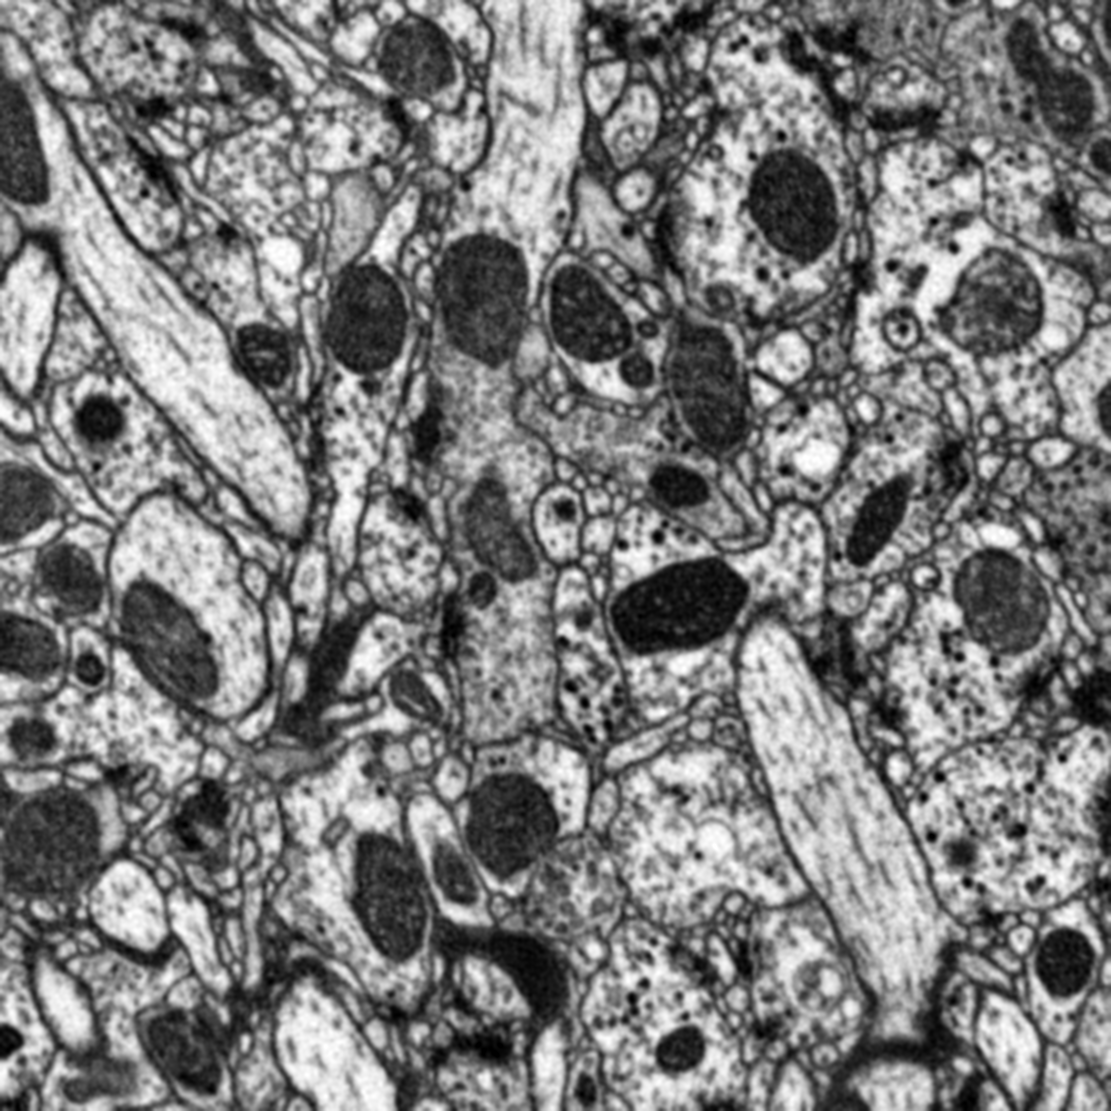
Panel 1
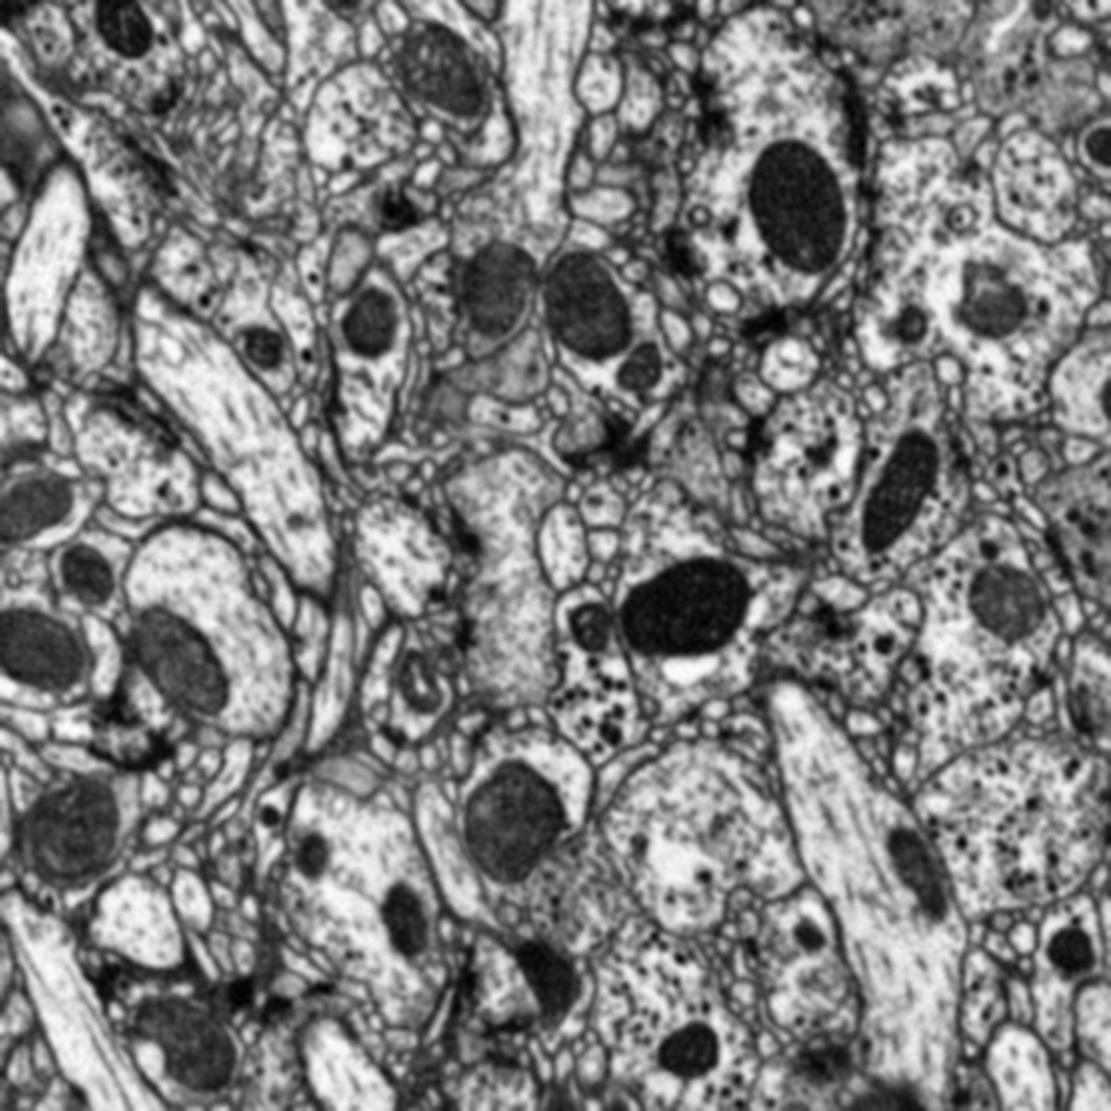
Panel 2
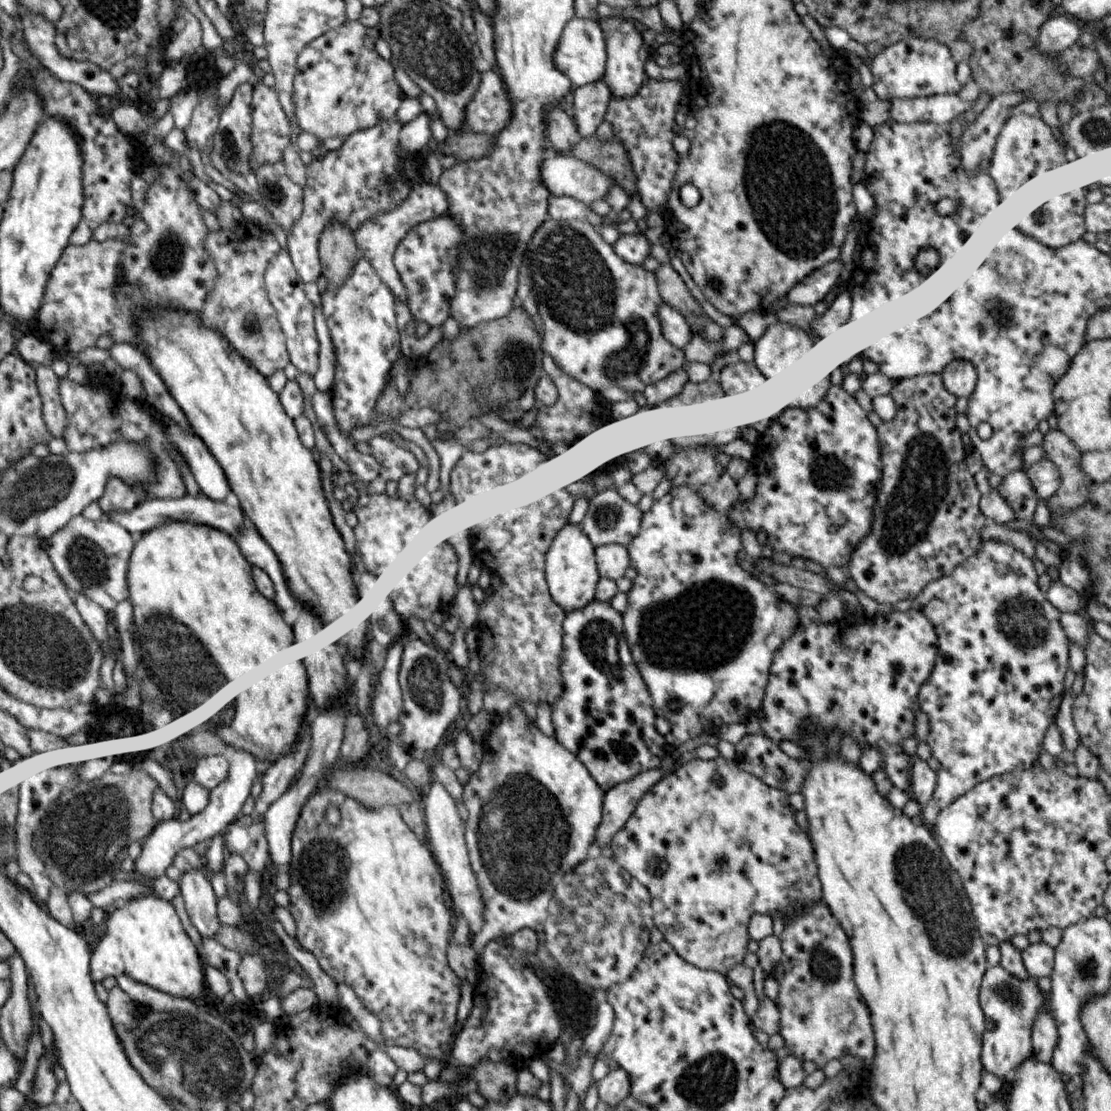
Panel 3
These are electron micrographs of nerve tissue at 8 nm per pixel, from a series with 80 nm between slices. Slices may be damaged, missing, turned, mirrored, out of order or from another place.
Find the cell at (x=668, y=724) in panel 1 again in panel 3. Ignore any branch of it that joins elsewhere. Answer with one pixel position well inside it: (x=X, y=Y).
(x=619, y=805)

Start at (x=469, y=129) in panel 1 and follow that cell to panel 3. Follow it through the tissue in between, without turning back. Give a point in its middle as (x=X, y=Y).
(x=491, y=110)

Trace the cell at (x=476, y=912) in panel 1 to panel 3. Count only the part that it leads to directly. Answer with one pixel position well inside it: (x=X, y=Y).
(x=446, y=828)

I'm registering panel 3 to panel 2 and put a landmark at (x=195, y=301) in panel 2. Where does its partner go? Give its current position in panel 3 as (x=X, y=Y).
(x=181, y=275)

